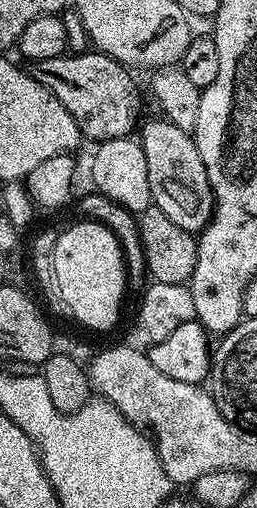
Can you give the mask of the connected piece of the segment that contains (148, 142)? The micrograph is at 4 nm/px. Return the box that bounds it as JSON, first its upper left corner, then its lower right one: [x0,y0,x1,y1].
[138,117,215,234]

